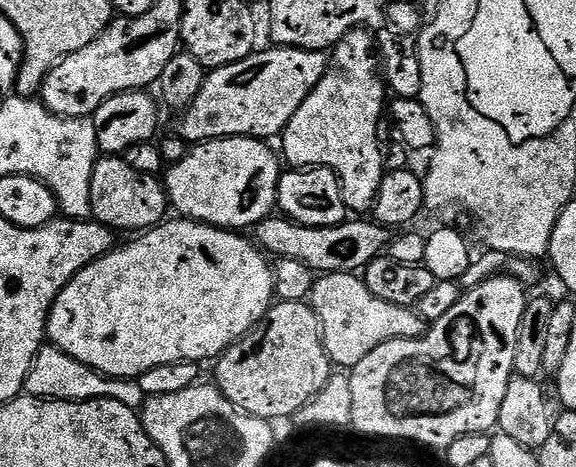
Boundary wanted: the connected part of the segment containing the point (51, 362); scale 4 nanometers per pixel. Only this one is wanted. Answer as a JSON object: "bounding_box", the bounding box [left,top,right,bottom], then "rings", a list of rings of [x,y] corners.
{"bounding_box":[24,343,148,411],"rings":[[[51,343],[45,344],[38,351],[26,375],[24,393],[30,397],[40,397],[43,401],[93,401],[98,398],[114,398],[137,411],[143,408],[148,398],[137,380],[106,377],[102,373],[96,373]]]}

